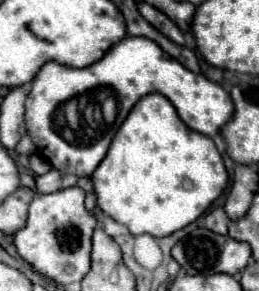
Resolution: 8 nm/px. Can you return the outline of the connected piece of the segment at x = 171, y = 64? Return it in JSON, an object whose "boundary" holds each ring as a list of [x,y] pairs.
{"boundary":[[[124,36],[118,44],[114,44],[98,62],[86,68],[68,68],[58,62],[48,62],[40,68],[36,78],[32,80],[32,90],[26,100],[26,126],[28,136],[32,138],[38,156],[48,160],[56,170],[68,172],[74,176],[92,176],[96,166],[108,152],[108,146],[116,134],[116,130],[126,120],[130,108],[146,94],[158,92],[166,96],[184,124],[200,134],[214,136],[220,128],[232,118],[234,106],[230,94],[216,82],[208,80],[202,74],[194,74],[192,70],[184,68],[178,60],[168,56],[156,42],[144,36]]]}

